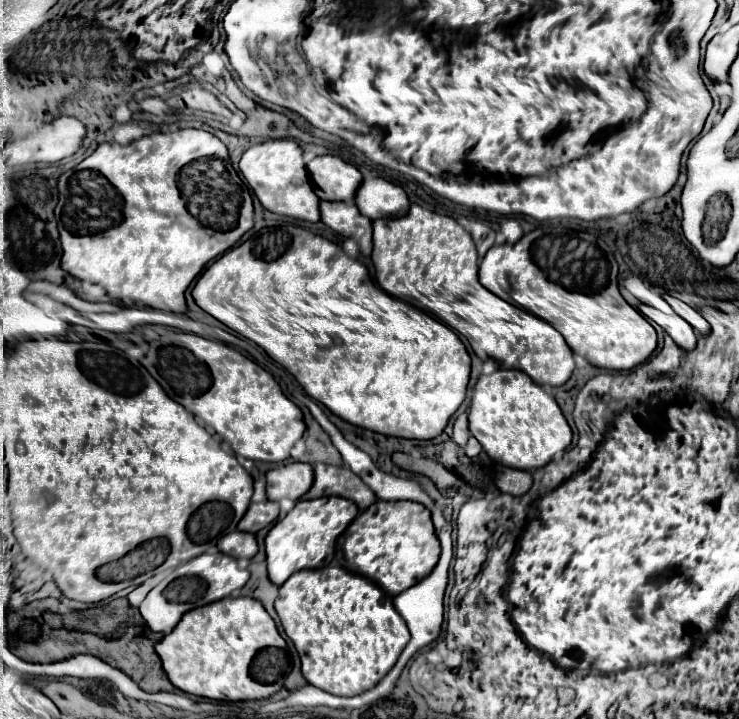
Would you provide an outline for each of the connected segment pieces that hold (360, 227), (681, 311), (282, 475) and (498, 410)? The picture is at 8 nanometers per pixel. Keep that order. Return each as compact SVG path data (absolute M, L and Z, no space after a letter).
M347 200L347 202L319 202L319 212L321 220L335 232L355 238L361 254L369 256L371 254L371 220L363 214L359 214L357 206Z
M663 294L663 298L665 298L665 302L667 302L667 304L669 304L669 306L671 306L683 320L687 320L687 322L695 328L697 334L705 334L707 330L711 330L711 328L707 326L707 320L705 320L695 308L691 308L689 304L677 300L677 298L671 296L671 294Z
M285 464L267 472L267 498L269 500L299 500L313 482L313 468L309 464Z
M497 370L493 374L483 374L477 380L471 398L469 430L481 442L483 450L489 454L491 460L509 468L523 468L523 470L543 468L557 452L563 452L571 444L571 428L561 408L557 406L555 398L549 396L539 384L535 384L521 370Z

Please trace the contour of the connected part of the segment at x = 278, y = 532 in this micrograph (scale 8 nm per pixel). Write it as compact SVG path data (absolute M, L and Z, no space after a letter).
M323 496L315 500L299 500L285 518L277 520L275 526L265 536L267 550L267 570L271 582L281 586L293 572L303 568L323 568L333 560L335 542L339 534L351 524L359 514L355 502L347 498Z

